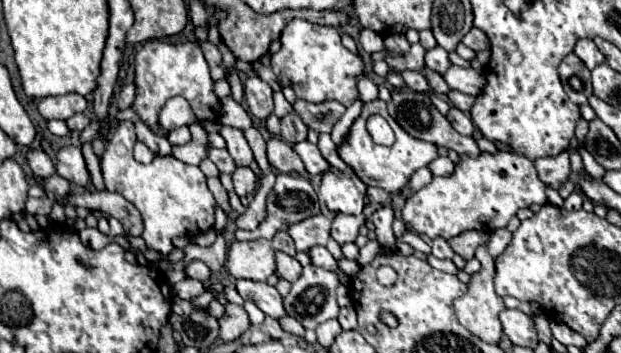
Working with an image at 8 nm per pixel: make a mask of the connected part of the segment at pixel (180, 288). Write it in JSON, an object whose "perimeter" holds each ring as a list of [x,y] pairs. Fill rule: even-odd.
{"perimeter":[[[185,278],[183,282],[177,282],[173,286],[173,292],[175,292],[175,296],[179,296],[183,300],[191,300],[203,292],[203,282],[193,280],[193,278]]]}

